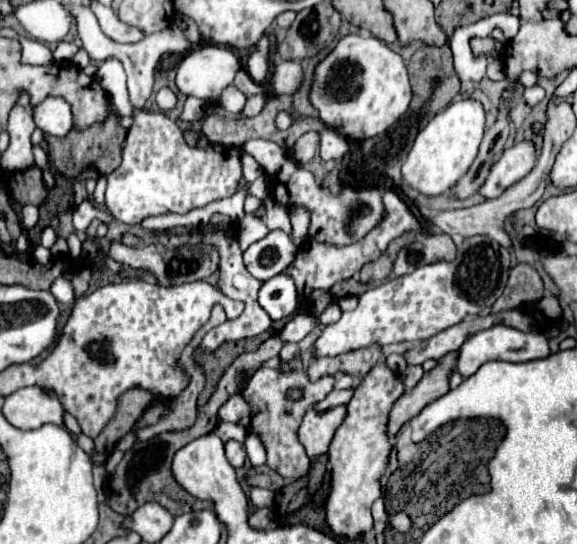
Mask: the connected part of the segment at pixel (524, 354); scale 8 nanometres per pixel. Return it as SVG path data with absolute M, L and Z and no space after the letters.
M494 325L490 329L478 331L474 333L462 347L460 347L460 359L458 359L458 371L462 373L462 377L470 377L474 375L486 361L492 359L500 359L500 361L512 361L512 363L520 363L520 361L532 361L532 359L542 359L548 357L550 349L548 349L548 339L540 333L524 333L518 331L514 327L508 325Z

